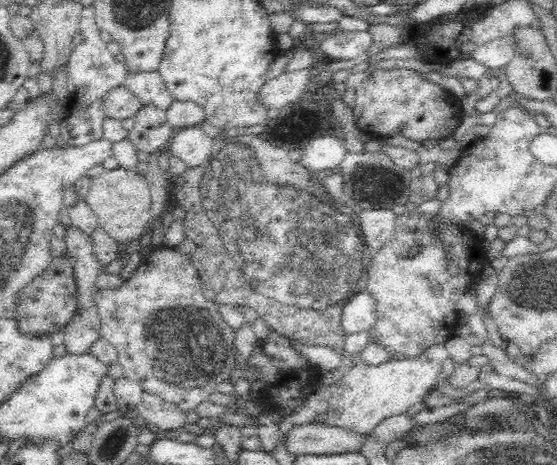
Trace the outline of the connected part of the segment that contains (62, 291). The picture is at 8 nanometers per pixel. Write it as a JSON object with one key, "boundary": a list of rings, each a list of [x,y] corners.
{"boundary":[[[51,257],[42,275],[34,277],[16,297],[16,321],[24,335],[51,335],[74,317],[77,312],[77,285],[73,276],[73,259]]]}

